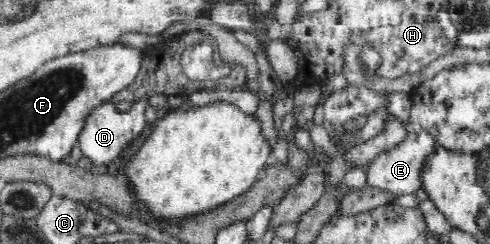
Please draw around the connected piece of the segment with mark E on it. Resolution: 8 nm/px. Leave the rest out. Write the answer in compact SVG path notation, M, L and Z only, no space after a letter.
M409 120L403 122L403 128L405 128L406 134L396 146L380 152L374 162L363 167L367 184L384 191L392 191L398 196L414 194L416 190L422 188L422 170L424 170L428 158L438 150L436 135L432 135L426 127Z

